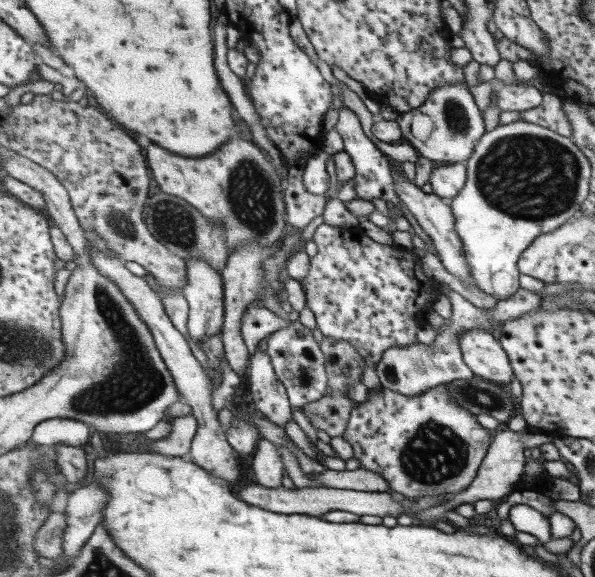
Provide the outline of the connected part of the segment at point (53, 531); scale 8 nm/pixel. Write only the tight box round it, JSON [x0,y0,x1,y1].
[34,507,68,559]

